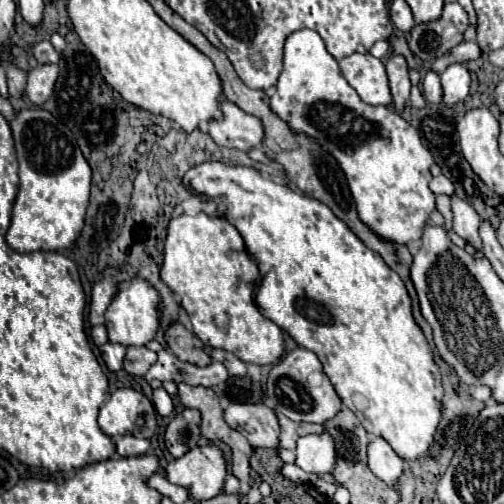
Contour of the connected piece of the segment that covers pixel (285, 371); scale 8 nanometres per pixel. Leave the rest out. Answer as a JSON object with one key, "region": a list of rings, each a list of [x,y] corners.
{"region":[[[296,347],[290,353],[286,353],[270,371],[268,375],[268,383],[266,383],[266,405],[274,407],[278,413],[286,415],[292,421],[308,421],[308,423],[324,423],[328,419],[332,419],[340,409],[342,409],[342,401],[336,395],[330,379],[318,379],[316,387],[310,383],[310,375],[312,373],[322,373],[322,363],[318,361],[318,357],[304,349],[304,347]]]}

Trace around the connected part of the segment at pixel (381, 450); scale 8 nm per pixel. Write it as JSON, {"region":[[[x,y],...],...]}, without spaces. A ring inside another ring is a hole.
{"region":[[[374,437],[368,443],[368,467],[370,471],[382,479],[388,485],[396,485],[398,477],[404,471],[404,461],[398,457],[398,453],[388,445],[386,439]]]}

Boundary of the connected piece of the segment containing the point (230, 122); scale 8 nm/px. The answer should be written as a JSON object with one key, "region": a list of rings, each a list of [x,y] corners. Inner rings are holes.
{"region":[[[220,95],[222,119],[212,119],[208,123],[208,135],[220,147],[234,147],[240,151],[250,151],[262,145],[264,127],[258,117],[244,113],[240,107],[230,103]]]}

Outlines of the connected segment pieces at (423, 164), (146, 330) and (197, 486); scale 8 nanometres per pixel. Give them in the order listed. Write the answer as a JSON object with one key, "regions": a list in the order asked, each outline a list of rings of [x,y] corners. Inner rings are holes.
{"regions":[[[[300,29],[286,39],[284,45],[284,71],[278,77],[276,91],[270,97],[270,109],[288,123],[294,135],[312,137],[320,149],[328,151],[346,175],[350,193],[354,197],[360,219],[380,237],[396,243],[408,243],[420,239],[420,221],[424,223],[436,209],[436,195],[428,183],[432,179],[430,167],[434,163],[432,153],[422,145],[416,129],[404,121],[398,113],[384,105],[368,105],[348,85],[338,69],[338,61],[326,51],[322,37],[312,29]]],[[[132,279],[132,281],[122,281],[118,293],[112,297],[112,303],[106,309],[106,329],[108,329],[108,339],[110,343],[120,343],[124,347],[130,345],[146,345],[148,341],[154,339],[156,329],[158,329],[158,311],[156,305],[160,303],[158,293],[148,285],[146,281]]],[[[214,445],[190,449],[184,457],[166,465],[166,479],[184,487],[194,501],[212,499],[220,493],[226,477],[226,461]]]]}

